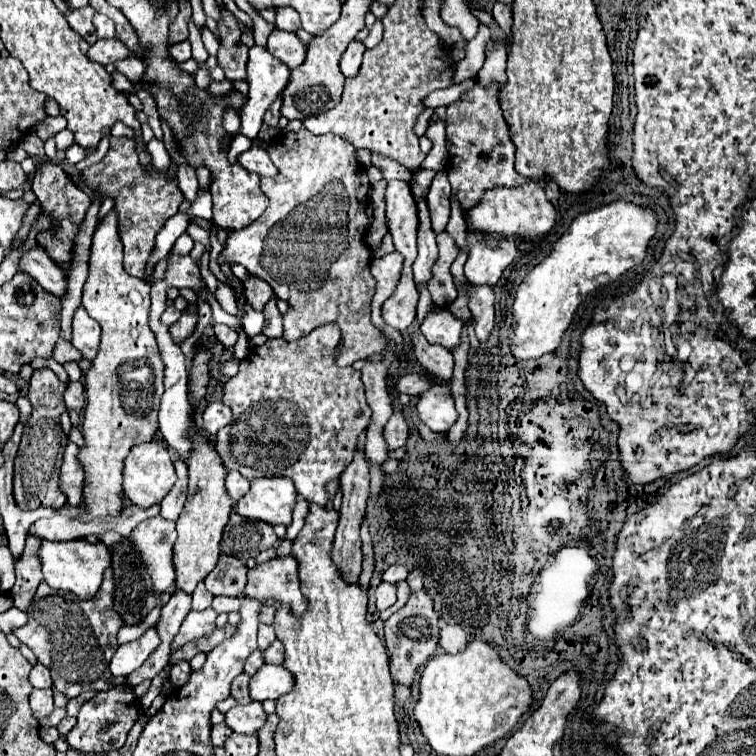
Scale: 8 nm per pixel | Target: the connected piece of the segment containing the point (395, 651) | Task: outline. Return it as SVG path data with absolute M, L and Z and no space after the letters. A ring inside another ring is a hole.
M419 591L419 593L413 593L409 601L385 621L385 647L389 651L391 675L395 683L409 687L415 679L417 667L421 667L435 653L437 637L439 637L437 619L439 615L433 611L431 597L425 591Z

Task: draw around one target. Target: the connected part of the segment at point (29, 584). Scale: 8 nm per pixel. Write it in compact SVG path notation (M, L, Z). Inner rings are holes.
M35 535L27 537L27 545L23 551L21 561L15 565L15 573L17 573L17 581L13 585L13 589L9 591L15 607L21 607L23 611L27 611L29 603L33 601L33 595L37 591L37 585L41 583L43 575L41 575L41 561L37 557L41 539Z

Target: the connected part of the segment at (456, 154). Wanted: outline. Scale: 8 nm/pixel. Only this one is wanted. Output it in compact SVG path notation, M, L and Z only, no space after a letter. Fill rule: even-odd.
M479 81L465 91L455 103L447 105L447 141L449 141L449 161L447 161L447 177L451 183L451 195L457 197L463 217L469 209L479 205L485 191L495 187L519 187L529 183L519 175L513 167L515 161L515 145L509 139L509 127L505 125L499 101L499 87L491 83L483 87Z

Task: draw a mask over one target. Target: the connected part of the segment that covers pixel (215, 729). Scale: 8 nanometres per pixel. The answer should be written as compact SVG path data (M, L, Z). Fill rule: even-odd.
M225 723L213 725L213 727L211 727L211 743L213 743L213 747L223 747L225 737L229 737L231 733L233 733L233 731L231 731L231 729L227 729L227 725L225 725Z

